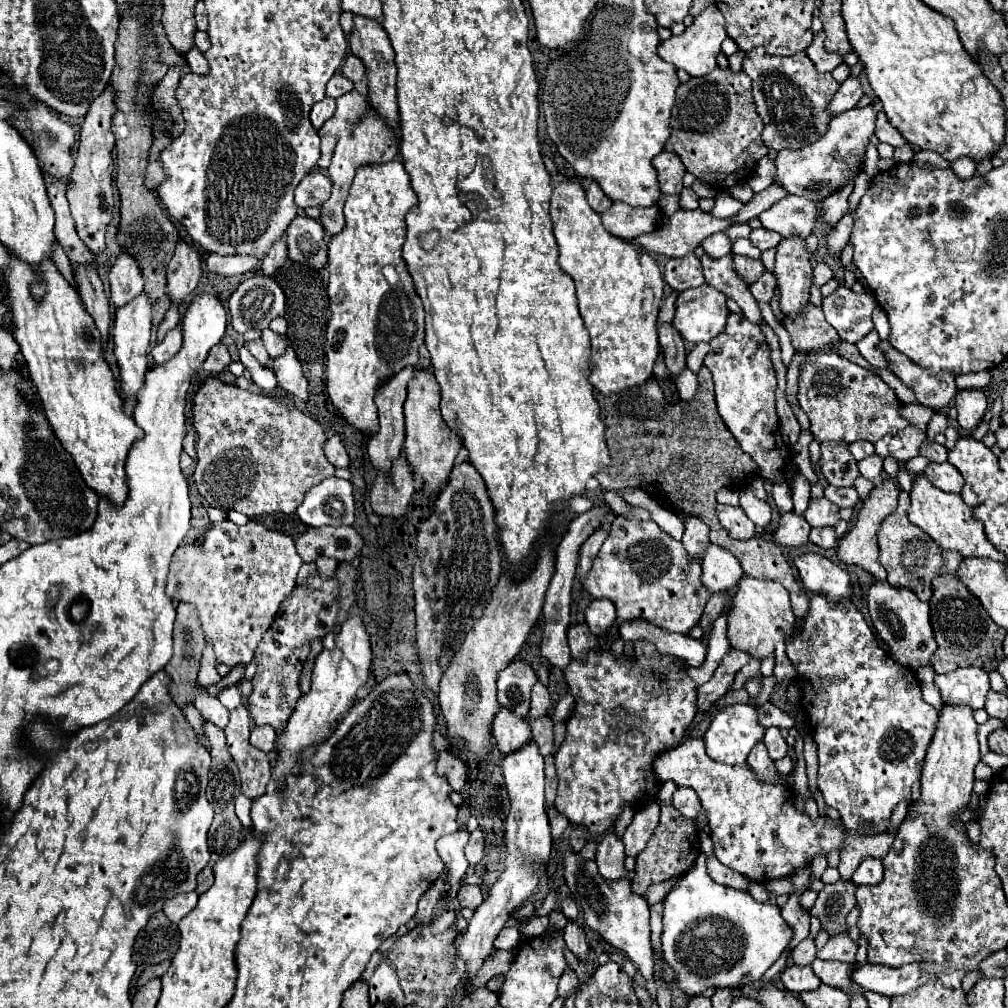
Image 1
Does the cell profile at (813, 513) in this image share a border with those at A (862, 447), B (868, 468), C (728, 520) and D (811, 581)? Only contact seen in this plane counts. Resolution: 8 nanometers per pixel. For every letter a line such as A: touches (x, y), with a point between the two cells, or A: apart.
A: apart
B: apart
C: apart
D: apart

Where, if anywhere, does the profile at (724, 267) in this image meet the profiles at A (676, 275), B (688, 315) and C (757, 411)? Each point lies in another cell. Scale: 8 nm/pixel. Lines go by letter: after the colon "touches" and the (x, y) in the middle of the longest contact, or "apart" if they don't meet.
A: touches (702, 270)
B: touches (715, 288)
C: touches (748, 320)

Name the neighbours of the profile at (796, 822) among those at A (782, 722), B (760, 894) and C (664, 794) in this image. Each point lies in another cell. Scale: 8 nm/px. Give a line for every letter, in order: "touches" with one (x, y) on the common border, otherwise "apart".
A: apart
B: touches (756, 881)
C: touches (670, 780)

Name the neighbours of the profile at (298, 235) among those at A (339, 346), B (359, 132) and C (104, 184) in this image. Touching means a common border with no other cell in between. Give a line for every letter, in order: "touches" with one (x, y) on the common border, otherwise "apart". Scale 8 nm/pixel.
A: touches (327, 252)
B: touches (323, 228)
C: apart

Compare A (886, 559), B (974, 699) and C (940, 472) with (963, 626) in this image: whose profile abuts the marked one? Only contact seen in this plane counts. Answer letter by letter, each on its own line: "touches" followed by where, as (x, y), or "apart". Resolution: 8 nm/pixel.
A: touches (933, 578)
B: touches (963, 667)
C: apart

